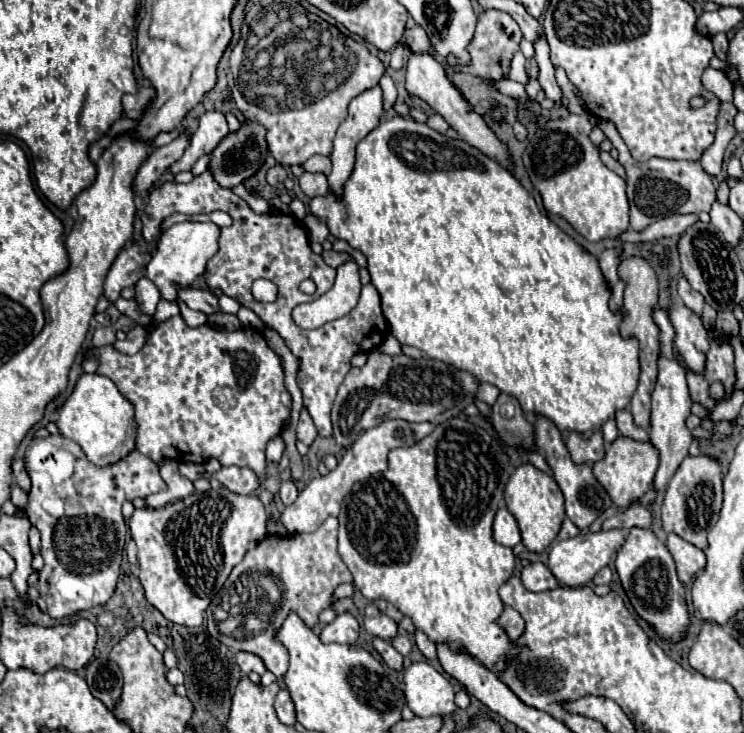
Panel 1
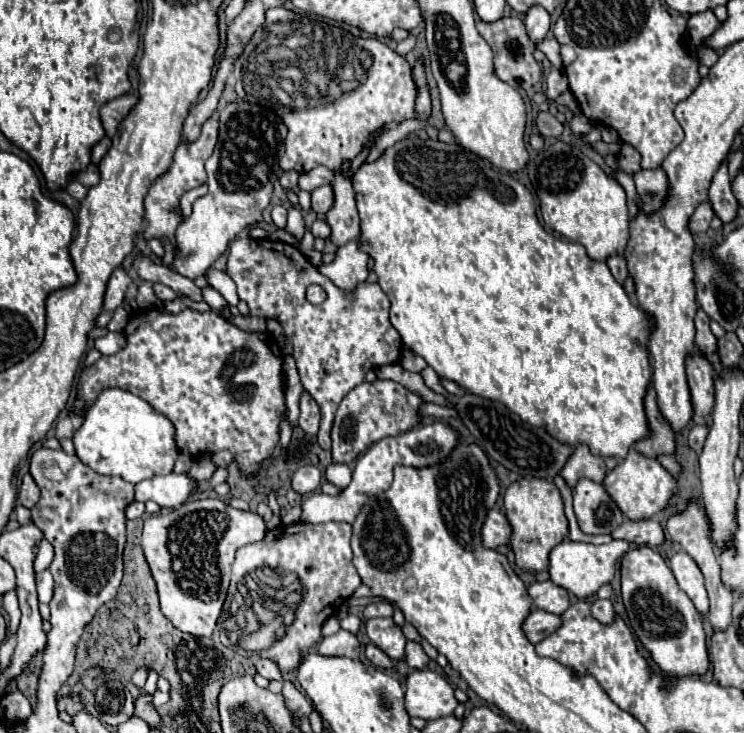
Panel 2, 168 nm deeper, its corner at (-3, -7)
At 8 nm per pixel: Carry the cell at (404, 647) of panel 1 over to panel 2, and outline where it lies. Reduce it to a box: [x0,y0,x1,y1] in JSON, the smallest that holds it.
[405,641,429,669]

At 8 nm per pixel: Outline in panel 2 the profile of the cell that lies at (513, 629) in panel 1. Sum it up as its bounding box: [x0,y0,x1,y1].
[523,609,561,643]

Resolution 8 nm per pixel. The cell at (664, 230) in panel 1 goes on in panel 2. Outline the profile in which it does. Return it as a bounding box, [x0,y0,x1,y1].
[689,201,715,233]

